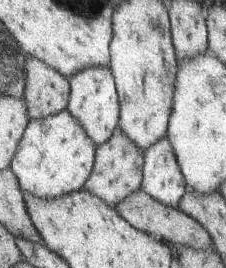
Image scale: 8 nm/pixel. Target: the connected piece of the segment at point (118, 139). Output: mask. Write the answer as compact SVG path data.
M119 126L106 143L98 146L94 170L85 188L117 208L119 203L142 188L144 159L145 152L142 148L139 148L139 145L135 144L135 141L131 140L131 137Z

